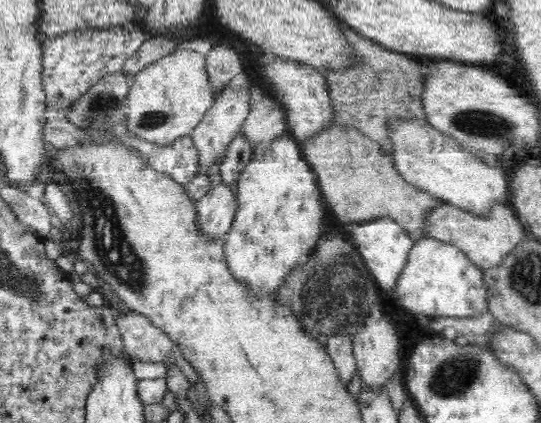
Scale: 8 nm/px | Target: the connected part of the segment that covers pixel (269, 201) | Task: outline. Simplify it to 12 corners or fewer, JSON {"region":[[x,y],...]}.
{"region":[[287,130],[253,148],[225,235],[234,276],[276,293],[322,232]]}

